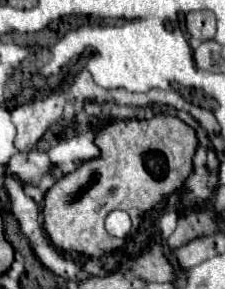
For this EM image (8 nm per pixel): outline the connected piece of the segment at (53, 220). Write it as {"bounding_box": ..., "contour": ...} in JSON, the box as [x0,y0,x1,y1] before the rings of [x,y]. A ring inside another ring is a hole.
{"bounding_box":[44,115,198,259],"contour":[[[162,115],[146,121],[114,121],[114,125],[106,121],[106,125],[98,129],[96,145],[100,147],[102,155],[94,161],[82,163],[74,173],[60,179],[44,197],[44,229],[52,245],[58,251],[76,251],[88,259],[100,259],[102,255],[112,253],[126,243],[124,239],[116,239],[106,233],[104,219],[110,211],[114,209],[126,211],[132,217],[136,229],[142,223],[144,211],[152,211],[164,197],[178,193],[184,187],[188,175],[194,169],[194,153],[198,147],[198,137],[196,131],[178,117]],[[110,189],[114,189],[116,193],[110,195]]]}

